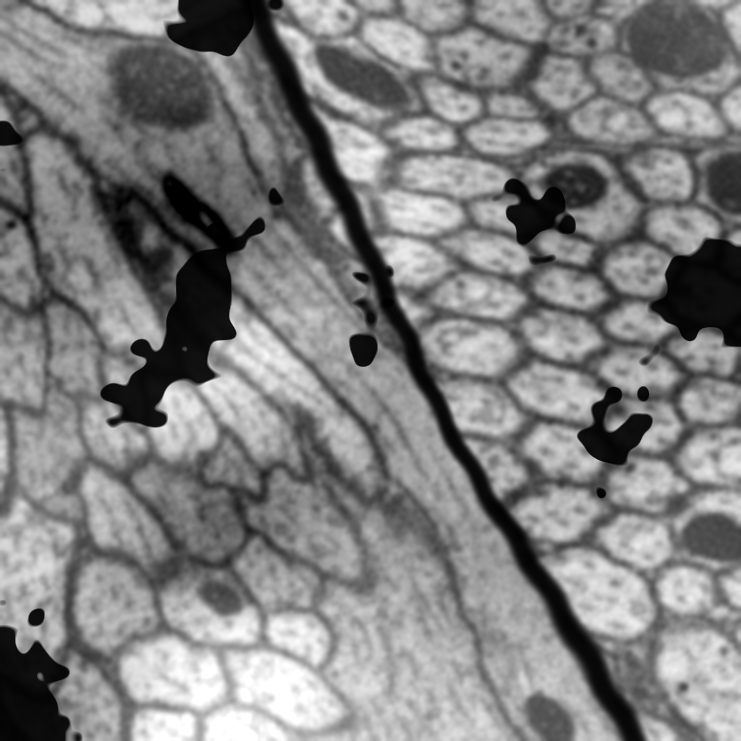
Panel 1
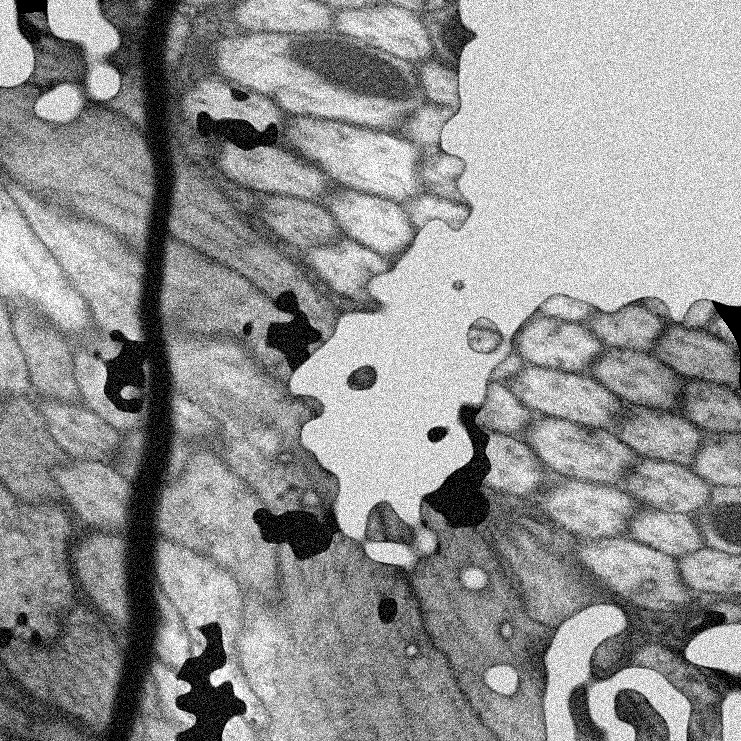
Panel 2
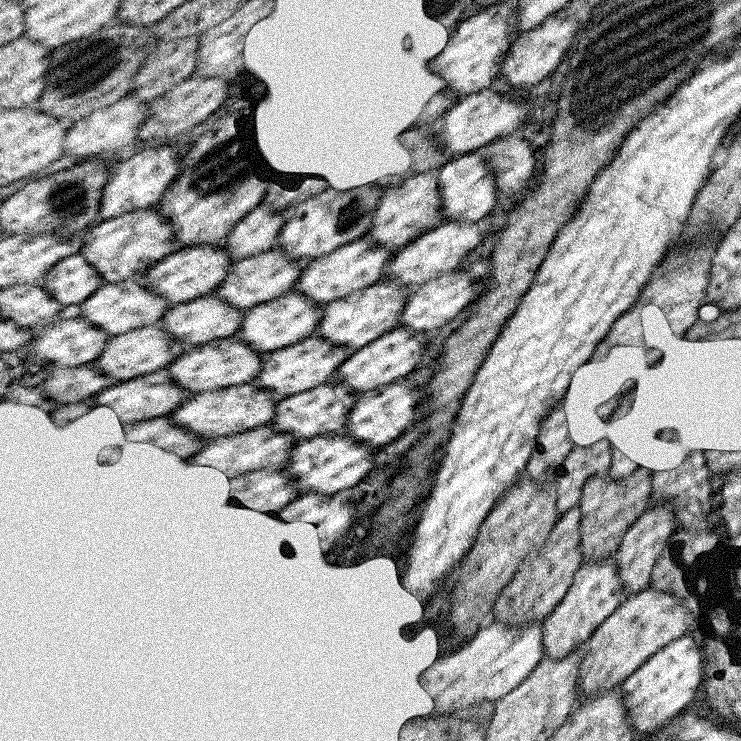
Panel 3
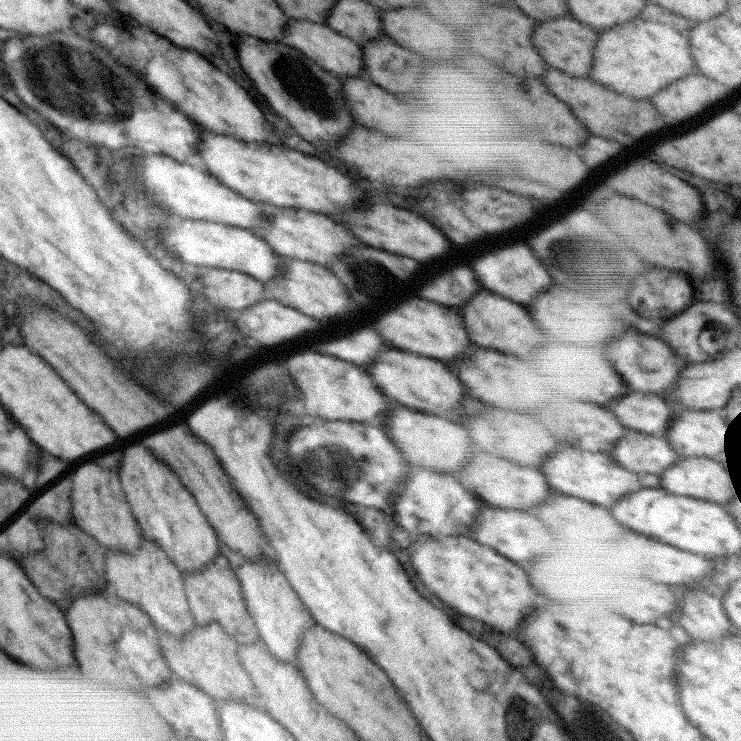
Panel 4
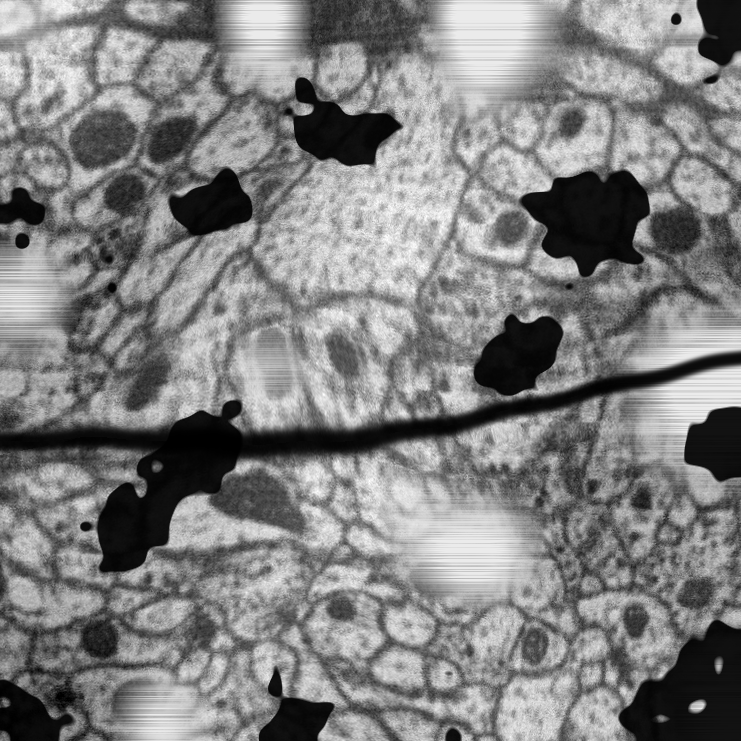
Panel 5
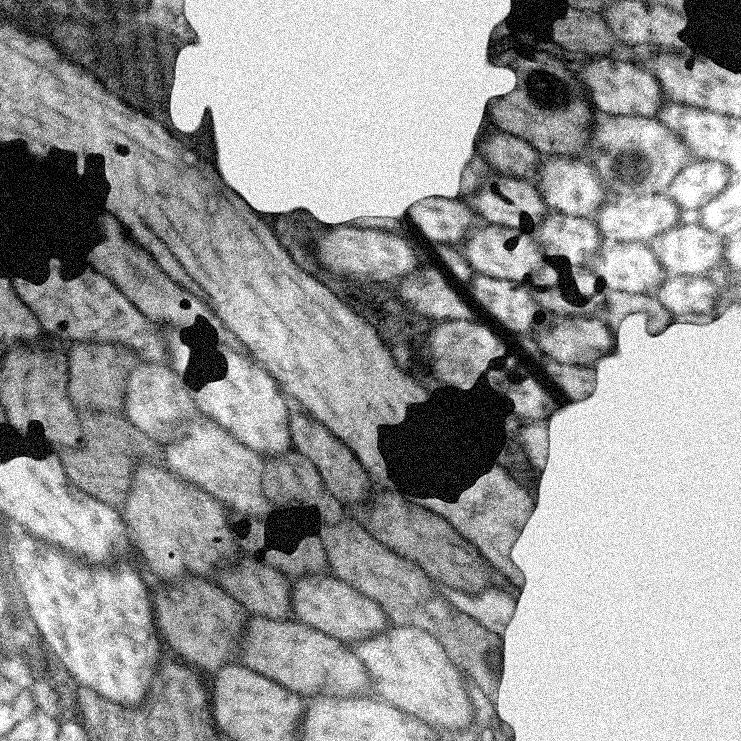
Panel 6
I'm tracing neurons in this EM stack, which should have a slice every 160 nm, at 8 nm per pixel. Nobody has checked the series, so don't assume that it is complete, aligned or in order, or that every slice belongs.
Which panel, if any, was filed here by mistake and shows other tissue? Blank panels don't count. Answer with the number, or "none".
5

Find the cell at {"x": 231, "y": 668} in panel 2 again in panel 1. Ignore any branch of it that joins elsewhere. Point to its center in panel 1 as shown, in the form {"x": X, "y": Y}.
{"x": 299, "y": 631}

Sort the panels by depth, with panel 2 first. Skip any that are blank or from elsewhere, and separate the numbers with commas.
2, 1, 3, 6, 4

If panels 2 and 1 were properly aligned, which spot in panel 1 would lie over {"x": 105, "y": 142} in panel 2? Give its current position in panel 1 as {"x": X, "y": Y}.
{"x": 170, "y": 87}

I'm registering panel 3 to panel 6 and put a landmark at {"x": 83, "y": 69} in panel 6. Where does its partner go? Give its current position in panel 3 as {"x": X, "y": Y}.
{"x": 696, "y": 44}

